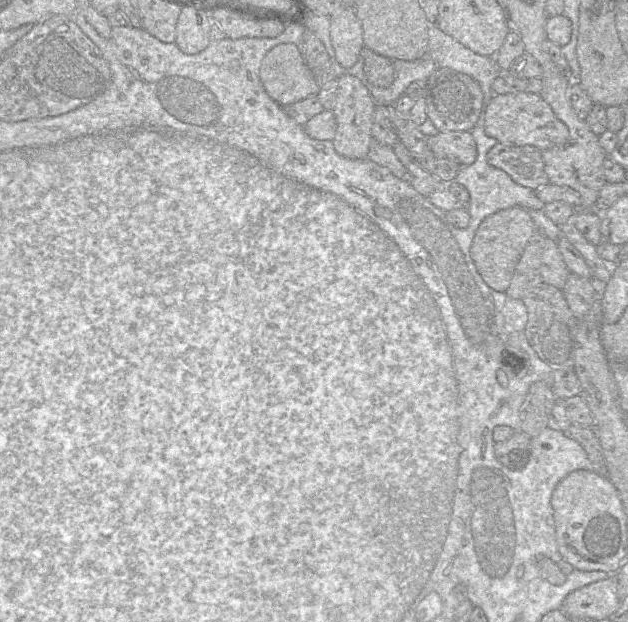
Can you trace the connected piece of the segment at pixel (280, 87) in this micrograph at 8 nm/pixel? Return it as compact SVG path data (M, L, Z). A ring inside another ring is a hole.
M294 43L279 44L265 55L260 80L267 94L280 106L317 96L320 90Z

